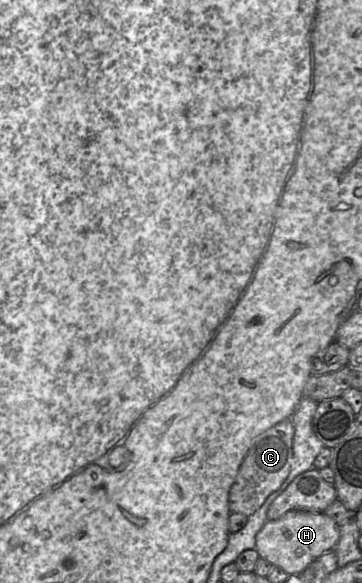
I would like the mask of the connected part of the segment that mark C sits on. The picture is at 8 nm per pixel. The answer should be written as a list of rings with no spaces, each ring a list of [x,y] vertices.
[[[291,418],[267,429],[252,442],[229,492],[230,512],[249,517],[256,512],[287,478],[292,464],[294,426]]]

